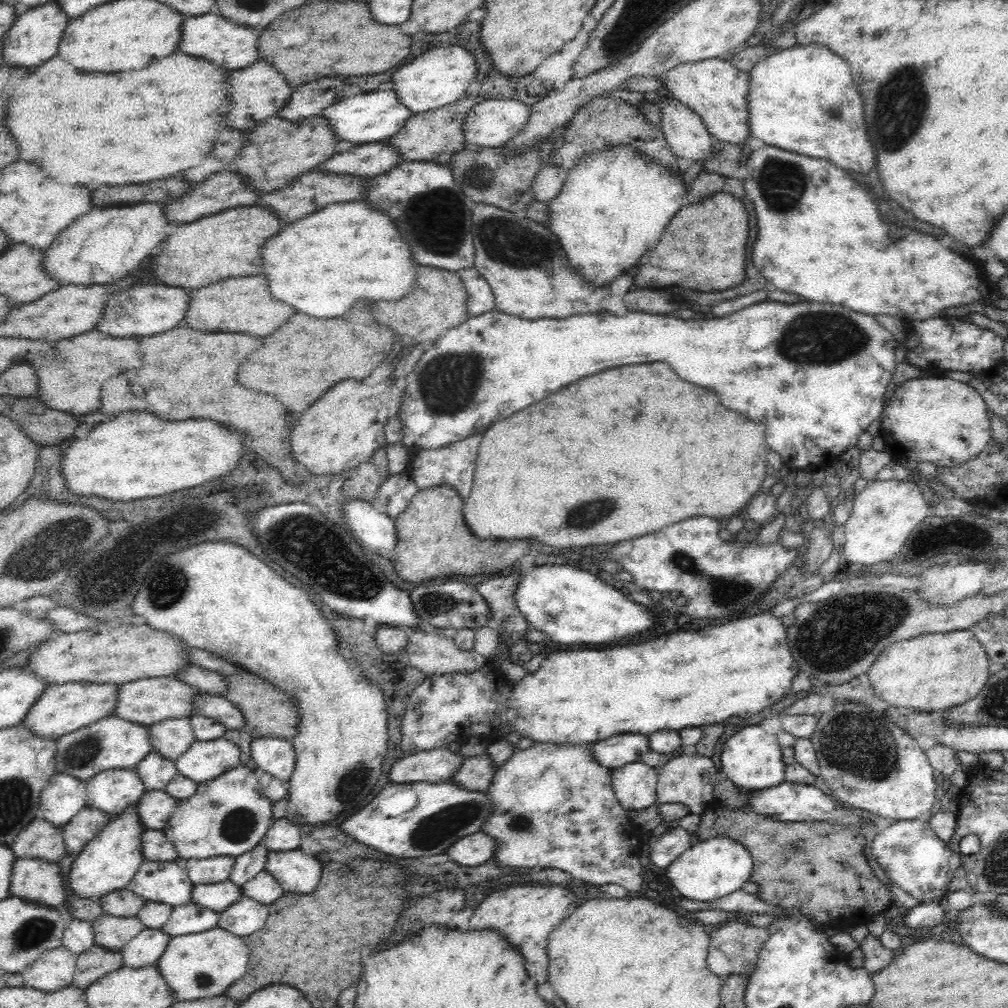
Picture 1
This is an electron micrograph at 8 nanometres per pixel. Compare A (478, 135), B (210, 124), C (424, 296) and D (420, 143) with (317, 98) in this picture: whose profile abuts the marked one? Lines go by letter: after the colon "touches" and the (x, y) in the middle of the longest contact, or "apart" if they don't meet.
A: apart
B: apart
C: apart
D: apart

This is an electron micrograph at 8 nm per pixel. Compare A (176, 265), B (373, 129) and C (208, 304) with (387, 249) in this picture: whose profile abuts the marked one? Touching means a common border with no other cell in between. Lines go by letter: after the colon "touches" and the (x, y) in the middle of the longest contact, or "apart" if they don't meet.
A: touches (265, 244)
B: apart
C: touches (277, 298)

